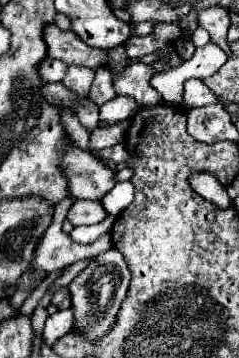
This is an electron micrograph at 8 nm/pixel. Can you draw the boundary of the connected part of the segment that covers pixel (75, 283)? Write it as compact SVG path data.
M116 248L96 256L68 286L72 296L72 312L74 312L74 326L72 330L86 336L88 342L100 340L116 322L116 312L126 298L130 284L130 270Z

